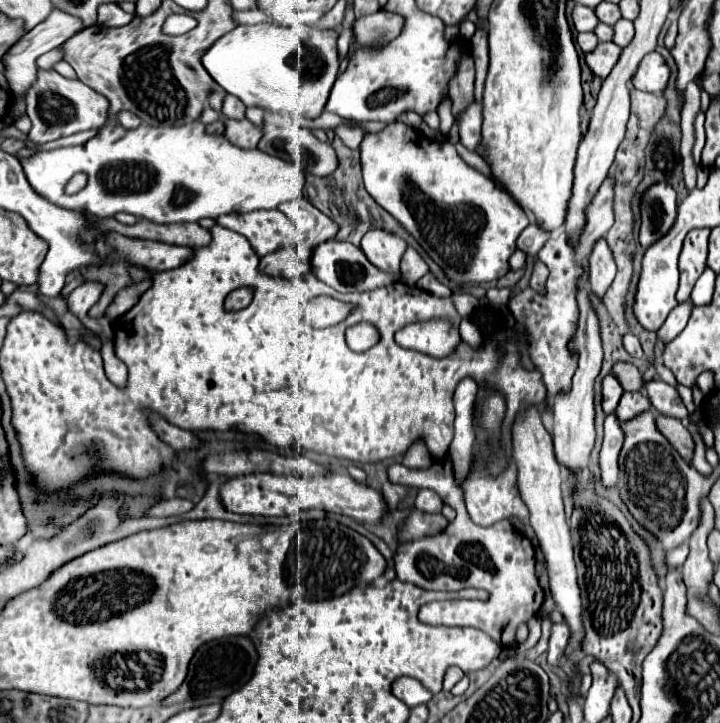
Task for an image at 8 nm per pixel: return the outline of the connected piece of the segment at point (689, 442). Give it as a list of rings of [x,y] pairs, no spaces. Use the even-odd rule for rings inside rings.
[[[658,414],[656,416],[656,428],[670,440],[670,444],[678,450],[678,454],[682,458],[686,458],[686,460],[692,458],[692,454],[694,454],[694,440],[692,440],[688,428],[680,420]]]

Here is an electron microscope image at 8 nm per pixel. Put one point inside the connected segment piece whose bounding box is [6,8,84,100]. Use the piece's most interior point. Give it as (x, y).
(21, 68)

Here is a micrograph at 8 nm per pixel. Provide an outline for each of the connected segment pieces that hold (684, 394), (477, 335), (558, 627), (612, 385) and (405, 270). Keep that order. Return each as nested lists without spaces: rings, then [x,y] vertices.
[[[678,384],[678,386],[676,386],[676,390],[678,390],[678,394],[680,394],[682,402],[687,408],[689,414],[691,415],[694,413],[697,407],[693,401],[692,389]]]
[[[467,315],[463,318],[459,325],[461,338],[473,348],[479,348],[483,342],[483,336],[478,327],[470,321]]]
[[[562,622],[562,624],[552,624],[552,634],[548,640],[548,664],[560,666],[562,662],[562,650],[566,648],[566,642],[570,638],[570,628]]]
[[[608,374],[602,378],[602,410],[604,414],[612,414],[614,406],[618,406],[618,398],[622,396],[622,386],[618,386],[618,380],[614,374]]]
[[[408,248],[406,254],[404,254],[404,258],[402,258],[400,270],[402,270],[402,280],[404,282],[416,284],[428,272],[428,266],[426,266],[426,262],[422,260],[422,256],[414,248]]]

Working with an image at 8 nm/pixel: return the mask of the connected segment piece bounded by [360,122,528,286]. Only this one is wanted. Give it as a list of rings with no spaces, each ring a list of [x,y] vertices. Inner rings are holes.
[[[394,122],[382,132],[368,134],[360,144],[360,152],[368,194],[402,224],[402,228],[444,270],[448,280],[458,286],[484,284],[498,280],[508,272],[508,258],[516,250],[518,234],[524,230],[524,226],[528,226],[528,216],[514,206],[510,194],[500,190],[482,172],[468,166],[450,142],[438,146],[438,142],[426,138],[422,132]],[[476,212],[484,212],[484,216],[476,218]]]

